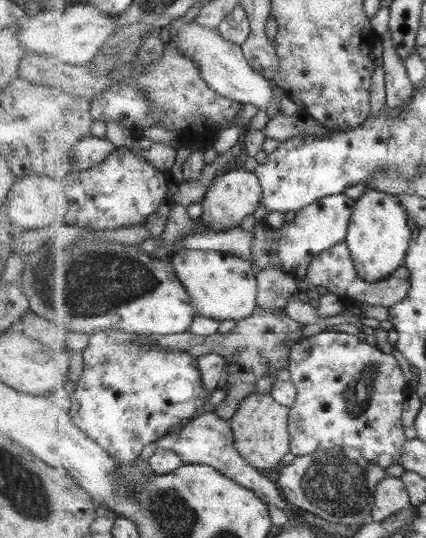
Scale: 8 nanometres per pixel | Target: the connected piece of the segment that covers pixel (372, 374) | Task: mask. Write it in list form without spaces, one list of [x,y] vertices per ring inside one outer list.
[[[320,331],[315,335],[300,338],[290,351],[291,381],[296,385],[298,399],[290,409],[289,432],[291,453],[296,457],[314,454],[318,449],[338,449],[359,454],[382,469],[400,464],[406,442],[402,410],[406,402],[408,380],[400,368],[400,364],[392,354],[382,352],[357,335],[346,332]]]

